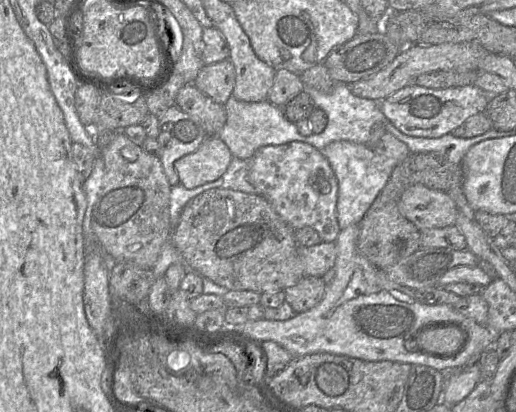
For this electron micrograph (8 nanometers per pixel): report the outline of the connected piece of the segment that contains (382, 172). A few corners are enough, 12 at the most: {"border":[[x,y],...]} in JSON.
{"border":[[344,140],[320,151],[340,228],[359,224],[400,162]]}

